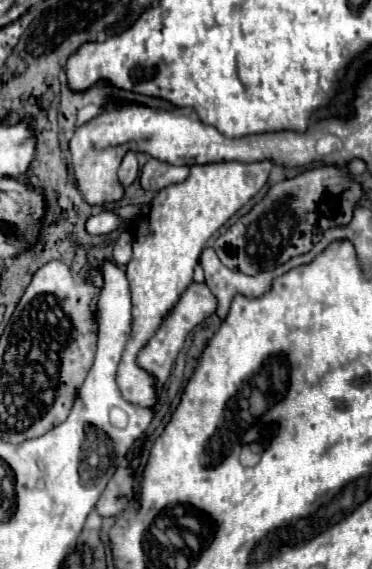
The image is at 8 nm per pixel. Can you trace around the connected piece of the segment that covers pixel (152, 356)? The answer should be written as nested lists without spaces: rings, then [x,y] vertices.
[[[192,281],[188,285],[188,289],[182,293],[180,301],[174,305],[174,309],[168,311],[168,315],[164,317],[162,325],[158,327],[158,331],[152,335],[152,339],[142,347],[142,351],[138,353],[138,365],[148,371],[154,379],[156,379],[156,395],[162,393],[162,387],[170,375],[170,369],[172,369],[172,363],[180,351],[180,347],[184,345],[184,339],[186,335],[200,323],[204,321],[208,315],[212,315],[216,311],[216,297],[212,295],[212,291],[208,289],[206,283],[196,283]]]

